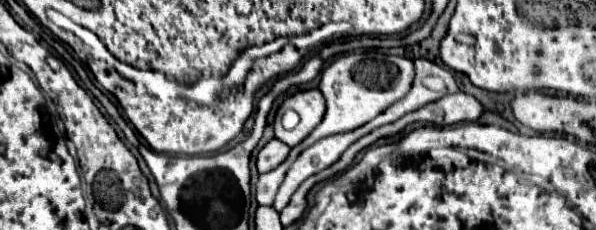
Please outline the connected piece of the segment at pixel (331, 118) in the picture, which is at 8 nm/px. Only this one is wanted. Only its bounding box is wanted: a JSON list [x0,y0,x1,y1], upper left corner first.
[256,52,416,206]

